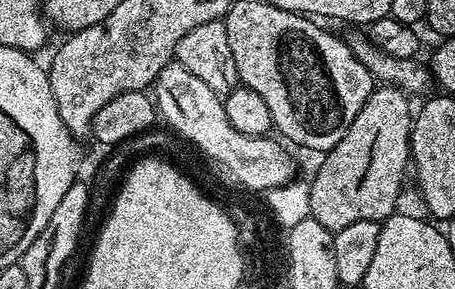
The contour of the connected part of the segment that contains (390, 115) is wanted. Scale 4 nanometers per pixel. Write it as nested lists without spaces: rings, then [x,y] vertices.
[[[378,86],[375,87],[373,94],[368,98],[368,102],[364,102],[364,106],[360,110],[360,114],[356,114],[356,118],[352,118],[352,126],[348,126],[348,130],[344,134],[344,138],[340,138],[340,142],[336,142],[336,146],[334,148],[331,148],[329,152],[325,153],[321,157],[322,165],[318,168],[318,173],[315,174],[314,180],[311,179],[309,181],[310,186],[310,214],[312,219],[314,219],[316,222],[320,222],[320,226],[324,226],[327,228],[329,232],[335,233],[339,232],[340,230],[344,230],[344,226],[352,226],[352,222],[368,222],[369,220],[377,220],[379,222],[387,220],[390,216],[395,215],[397,206],[398,206],[398,195],[402,193],[402,189],[404,187],[404,181],[402,179],[405,178],[406,172],[408,176],[408,169],[411,167],[412,161],[410,159],[410,126],[412,123],[412,108],[410,112],[410,100],[411,97],[407,95],[407,93],[402,92],[399,90],[399,88],[395,88],[393,86]]]

